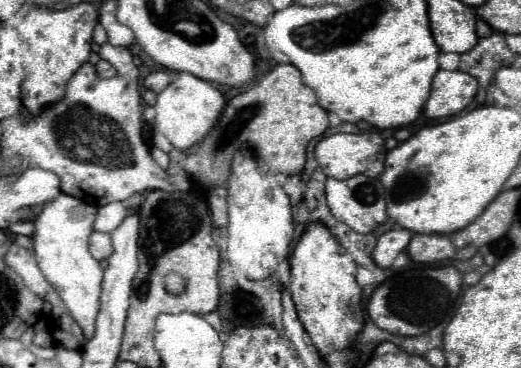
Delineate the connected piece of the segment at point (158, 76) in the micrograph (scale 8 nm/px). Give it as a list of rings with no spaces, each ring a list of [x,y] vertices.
[[[153,71],[147,75],[147,81],[145,81],[145,89],[151,89],[155,93],[163,91],[167,85],[171,83],[171,77],[167,71]]]

